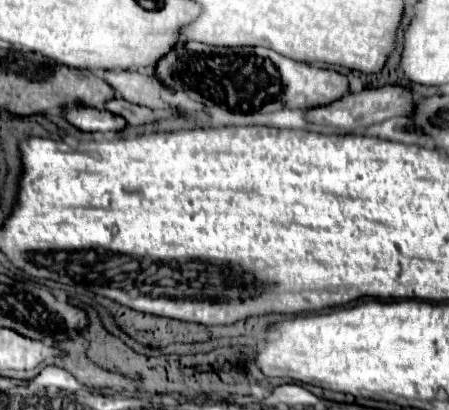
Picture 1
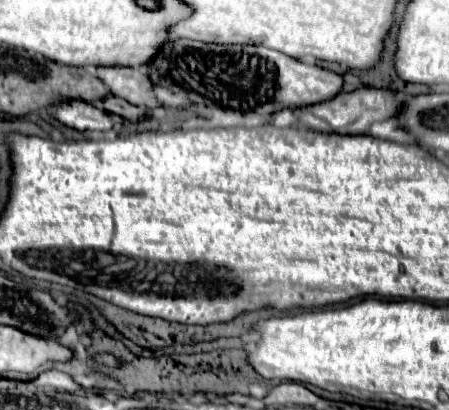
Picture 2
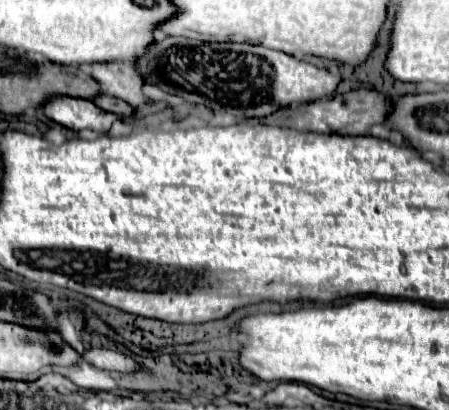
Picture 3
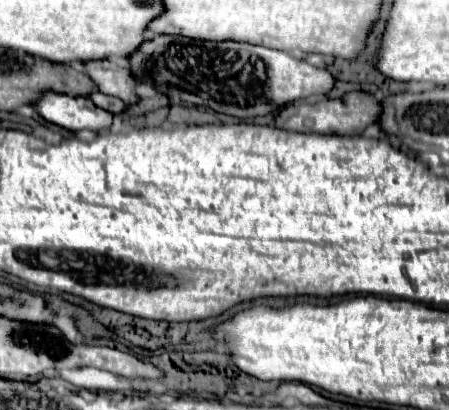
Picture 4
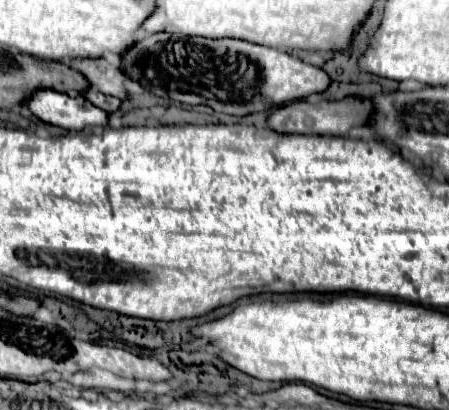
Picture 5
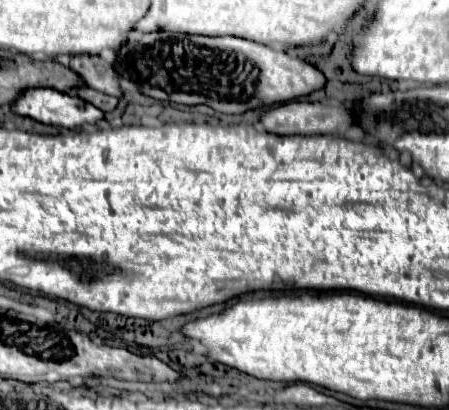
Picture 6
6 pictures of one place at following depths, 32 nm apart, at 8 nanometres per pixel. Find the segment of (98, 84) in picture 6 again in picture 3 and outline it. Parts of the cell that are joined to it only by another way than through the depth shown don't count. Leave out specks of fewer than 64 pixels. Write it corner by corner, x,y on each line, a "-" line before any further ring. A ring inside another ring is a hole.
110,62
110,64
92,64
92,76
102,84
104,94
112,94
116,98
126,100
132,106
148,104
150,100
144,96
142,86
144,78
136,68
128,62

